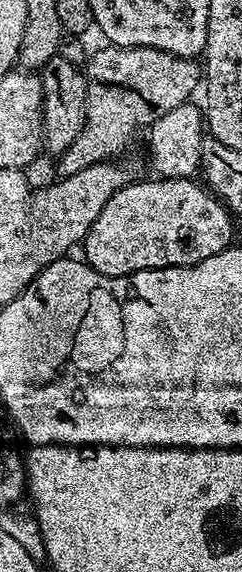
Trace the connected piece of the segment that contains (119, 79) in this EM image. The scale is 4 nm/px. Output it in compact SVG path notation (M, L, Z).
M108 43L102 44L102 49L97 49L88 54L87 60L83 67L91 67L91 73L97 75L99 79L109 81L109 87L113 89L123 89L123 91L131 91L131 95L143 97L143 105L145 105L145 113L149 113L149 99L163 105L163 115L167 115L167 111L175 111L175 107L186 104L190 100L189 97L193 92L198 92L199 86L203 81L203 69L200 64L192 57L176 57L167 51L159 51L151 47L119 47Z

